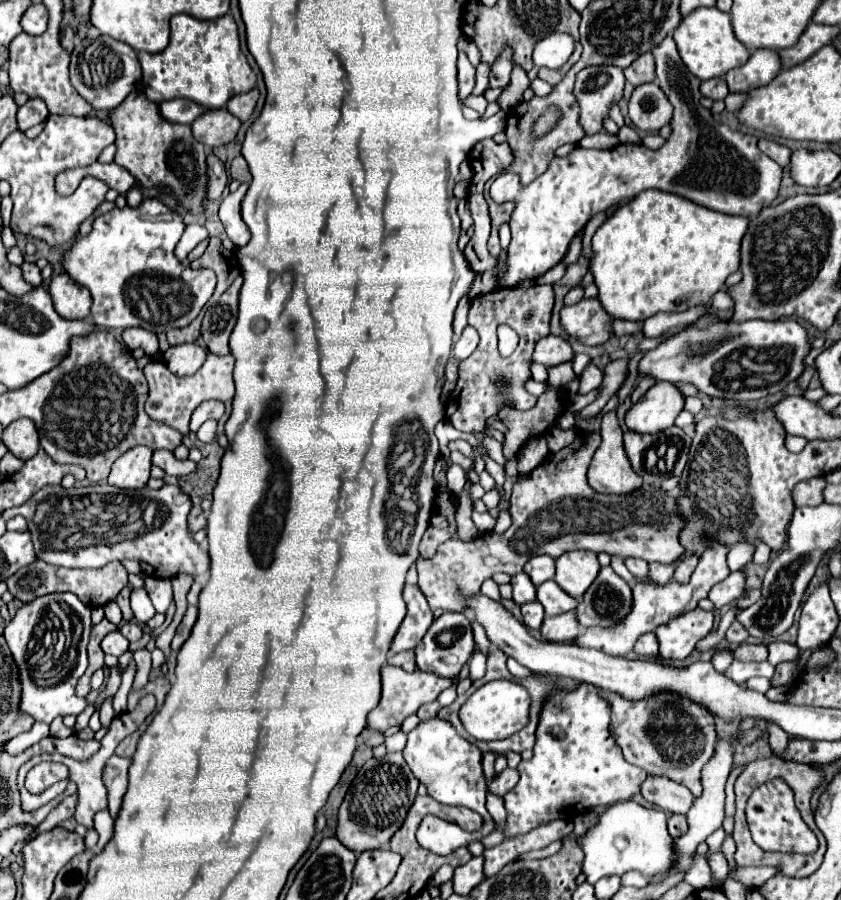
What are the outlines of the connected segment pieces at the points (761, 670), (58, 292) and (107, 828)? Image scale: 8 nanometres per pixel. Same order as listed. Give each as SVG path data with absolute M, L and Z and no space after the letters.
M734 658L730 668L724 674L728 678L732 678L736 684L744 684L752 676L770 678L774 674L774 666L768 660L764 660L764 662L741 662Z
M66 274L52 278L50 296L56 312L64 320L86 320L90 316L92 306L90 292L84 286L76 284L72 278L68 278Z
M108 810L96 812L96 816L94 816L94 828L96 828L96 832L100 834L100 840L98 840L98 846L96 846L96 850L100 852L100 850L104 850L104 846L106 846L106 844L112 840L112 836L114 836L114 820L110 818Z

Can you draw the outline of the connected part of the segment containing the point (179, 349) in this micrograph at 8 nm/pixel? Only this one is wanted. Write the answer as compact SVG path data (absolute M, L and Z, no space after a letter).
M176 344L170 346L162 356L170 372L176 376L192 376L204 364L208 352L198 344Z

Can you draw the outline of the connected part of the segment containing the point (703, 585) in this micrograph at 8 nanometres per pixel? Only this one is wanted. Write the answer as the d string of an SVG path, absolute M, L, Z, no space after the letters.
M714 544L712 548L708 548L700 556L700 562L698 562L696 570L692 572L688 584L678 584L674 580L670 580L664 586L636 584L632 588L632 612L628 612L628 616L624 616L624 620L620 620L620 624L616 624L612 628L586 628L586 632L576 636L576 640L572 640L572 644L596 648L596 650L608 652L612 656L626 656L628 652L632 652L634 644L638 642L638 638L642 634L654 632L660 624L666 624L668 620L674 620L676 616L682 616L682 614L694 610L702 598L708 598L708 592L712 590L712 586L722 582L730 574L730 570L726 566L726 552L728 552L728 548L720 546L720 544Z

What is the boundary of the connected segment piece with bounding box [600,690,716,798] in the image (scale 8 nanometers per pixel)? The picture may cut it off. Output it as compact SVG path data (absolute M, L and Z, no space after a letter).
M602 690L600 694L612 706L610 732L622 748L624 758L648 774L664 776L684 784L698 798L702 792L700 772L716 748L714 716L706 712L706 708L700 708L694 702L670 692L638 702L628 702L608 690Z

